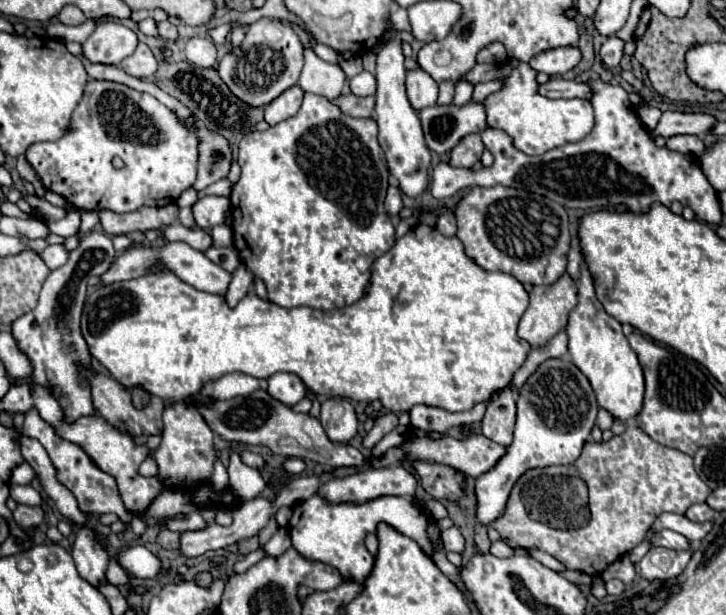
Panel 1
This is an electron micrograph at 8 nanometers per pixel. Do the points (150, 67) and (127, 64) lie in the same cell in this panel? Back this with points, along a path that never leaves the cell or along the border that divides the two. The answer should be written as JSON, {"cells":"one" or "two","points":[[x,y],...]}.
{"cells":"one","points":[[139,70]]}

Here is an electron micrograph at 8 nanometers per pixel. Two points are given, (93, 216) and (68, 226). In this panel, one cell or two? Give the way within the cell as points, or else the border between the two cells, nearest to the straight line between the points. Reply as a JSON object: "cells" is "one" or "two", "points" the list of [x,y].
{"cells":"two","points":[[76,236],[81,224],[79,211]]}

